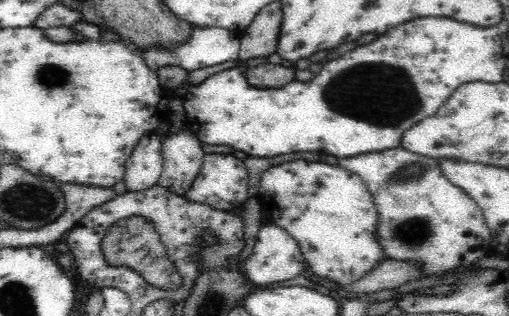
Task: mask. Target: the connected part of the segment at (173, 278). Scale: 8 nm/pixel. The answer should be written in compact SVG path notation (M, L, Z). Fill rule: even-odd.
M129 216L121 222L111 224L101 246L103 246L103 254L105 254L107 264L127 266L127 268L135 270L147 284L151 284L163 292L179 290L183 286L183 280L177 274L177 268L169 260L169 254L167 254L163 242L159 240L159 234L155 232L153 224L141 216Z

